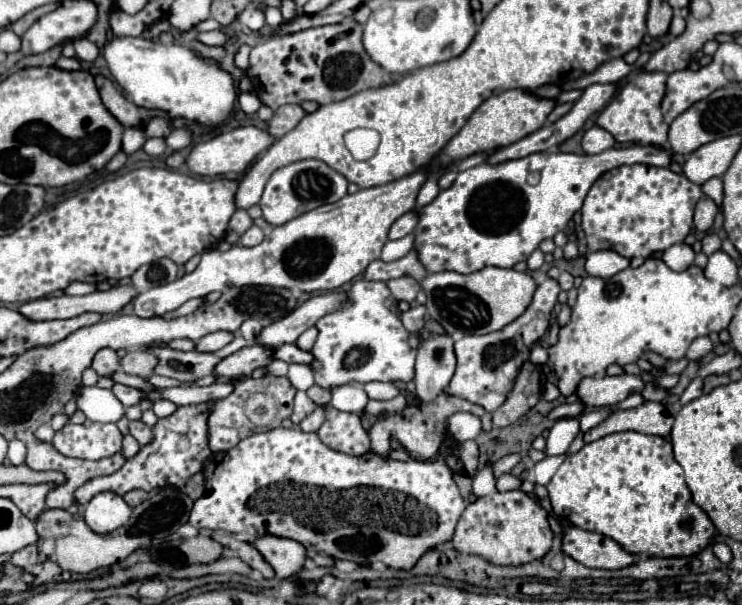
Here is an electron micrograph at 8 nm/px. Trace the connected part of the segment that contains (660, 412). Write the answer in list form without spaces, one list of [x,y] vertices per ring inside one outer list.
[[[642,403],[640,407],[614,411],[610,413],[600,425],[584,433],[584,441],[592,443],[604,435],[618,433],[618,431],[638,431],[648,435],[666,437],[668,429],[672,427],[672,415],[666,415],[666,407],[662,403]]]

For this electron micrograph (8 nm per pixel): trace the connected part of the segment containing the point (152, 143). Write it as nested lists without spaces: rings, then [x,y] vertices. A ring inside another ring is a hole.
[[[148,139],[144,143],[144,151],[148,155],[162,155],[162,153],[166,153],[166,149],[168,149],[168,145],[164,139]]]

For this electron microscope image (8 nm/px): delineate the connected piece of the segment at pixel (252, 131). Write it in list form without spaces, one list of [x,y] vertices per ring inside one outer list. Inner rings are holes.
[[[236,127],[232,131],[220,133],[212,139],[206,141],[198,141],[188,157],[186,157],[186,167],[190,173],[194,175],[202,175],[202,177],[216,177],[216,175],[226,175],[226,173],[244,173],[248,169],[248,165],[268,147],[272,145],[272,137],[258,129],[258,127]]]

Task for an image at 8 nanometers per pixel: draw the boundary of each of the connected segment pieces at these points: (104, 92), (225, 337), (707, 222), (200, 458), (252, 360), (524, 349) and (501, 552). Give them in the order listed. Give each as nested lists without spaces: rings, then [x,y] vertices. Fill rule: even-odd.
[[[102,75],[96,77],[96,85],[102,97],[102,103],[106,105],[106,109],[124,125],[124,127],[132,127],[132,125],[140,125],[144,121],[148,121],[150,117],[156,115],[156,111],[148,111],[144,107],[138,107],[130,101],[126,101],[120,91],[114,87],[114,83]]]
[[[216,331],[216,333],[210,333],[210,335],[202,337],[200,341],[196,341],[196,351],[216,351],[216,349],[222,349],[224,345],[228,345],[232,339],[234,339],[234,333]]]
[[[702,197],[698,203],[696,203],[696,211],[694,211],[694,227],[698,231],[708,231],[712,227],[712,221],[714,221],[714,215],[718,213],[718,205],[710,199],[710,197]]]
[[[206,401],[206,403],[200,403],[200,405],[184,405],[184,407],[178,407],[172,415],[168,417],[162,417],[156,421],[156,425],[152,427],[152,433],[154,433],[154,439],[140,447],[140,451],[126,459],[126,463],[122,465],[122,469],[118,469],[116,473],[112,475],[106,475],[106,477],[96,477],[88,483],[84,483],[82,487],[76,489],[74,493],[74,499],[76,503],[88,503],[96,493],[102,493],[102,491],[114,491],[118,495],[124,495],[132,489],[142,489],[142,491],[150,491],[150,489],[156,489],[156,487],[184,487],[186,481],[202,471],[202,465],[204,461],[210,457],[210,447],[208,447],[208,417],[212,413],[212,405],[214,401]],[[186,433],[190,437],[190,447],[186,451],[178,451],[176,449],[176,443],[178,443],[178,437]]]
[[[250,345],[244,347],[226,359],[222,359],[214,367],[214,375],[220,379],[232,379],[232,377],[250,377],[254,369],[266,367],[272,361],[272,349],[264,345]]]
[[[546,277],[544,283],[536,287],[532,303],[528,305],[524,315],[520,315],[500,331],[486,333],[486,335],[466,335],[464,339],[456,341],[458,365],[448,385],[448,393],[464,397],[470,403],[478,403],[486,411],[498,409],[506,401],[506,395],[514,385],[520,365],[528,359],[528,349],[546,333],[550,325],[550,313],[554,309],[558,293],[560,293],[558,281]]]
[[[506,491],[480,497],[470,503],[452,537],[452,545],[460,553],[480,555],[494,565],[522,565],[540,559],[552,545],[552,531],[546,519],[546,511],[524,491]]]

